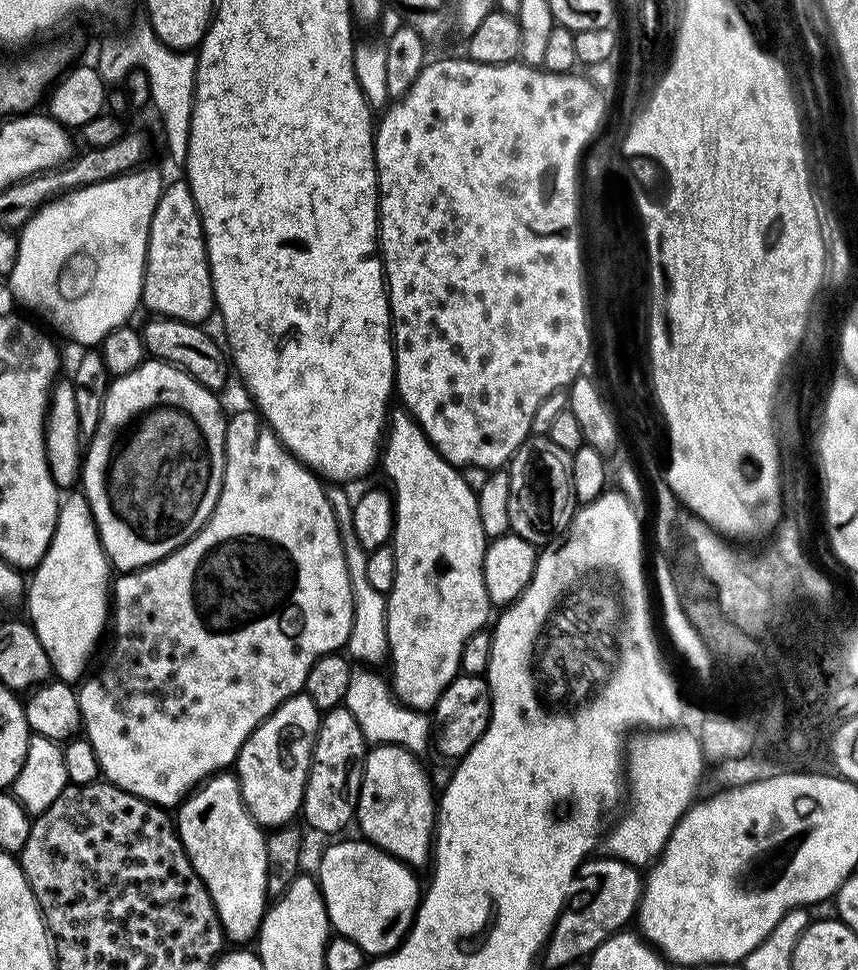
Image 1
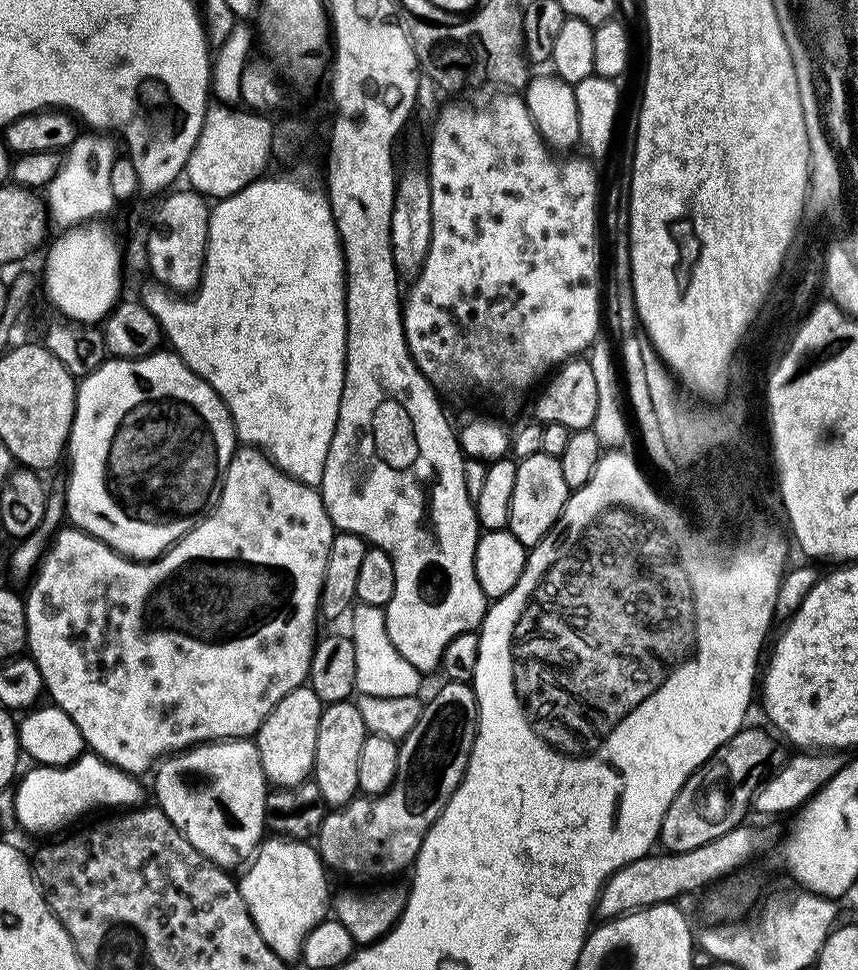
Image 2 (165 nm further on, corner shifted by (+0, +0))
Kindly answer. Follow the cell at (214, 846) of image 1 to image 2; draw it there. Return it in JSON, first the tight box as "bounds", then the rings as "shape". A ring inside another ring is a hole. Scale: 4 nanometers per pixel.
{"bounds":[155,739,270,870],"shape":[[[251,739],[213,740],[185,748],[163,757],[155,765],[155,772],[155,803],[166,814],[166,818],[170,818],[174,826],[178,826],[178,830],[188,839],[190,846],[194,846],[194,850],[213,860],[219,868],[232,870],[235,864],[243,865],[260,847],[266,836],[264,811],[270,785],[264,779],[260,751]]]}

